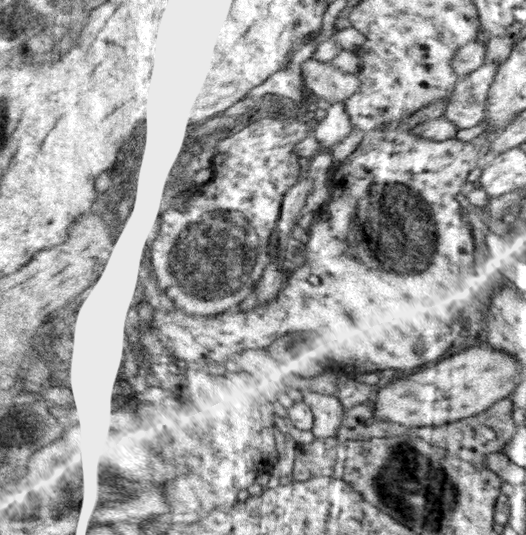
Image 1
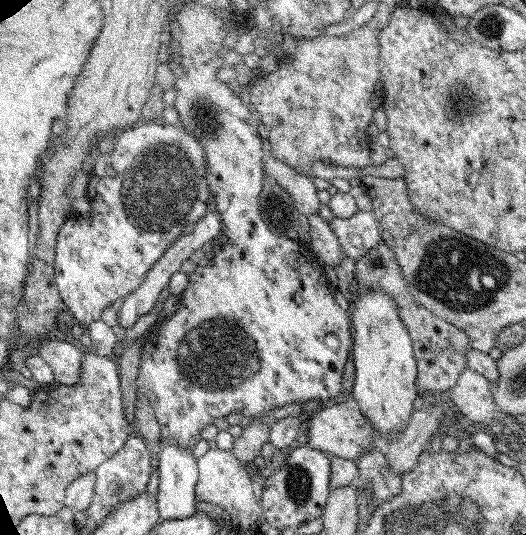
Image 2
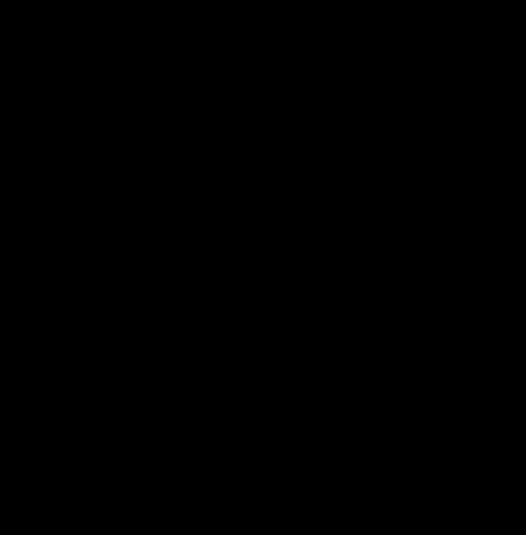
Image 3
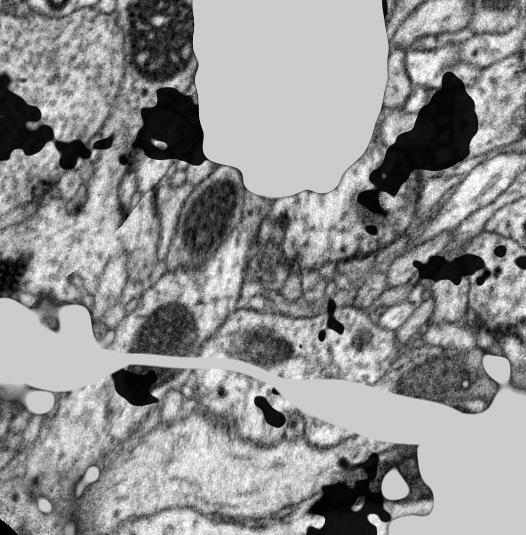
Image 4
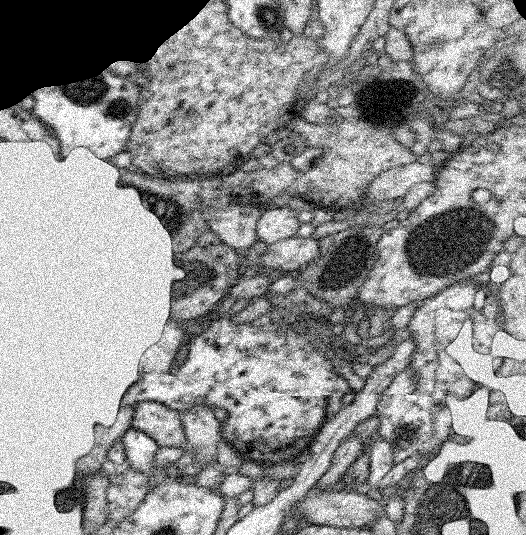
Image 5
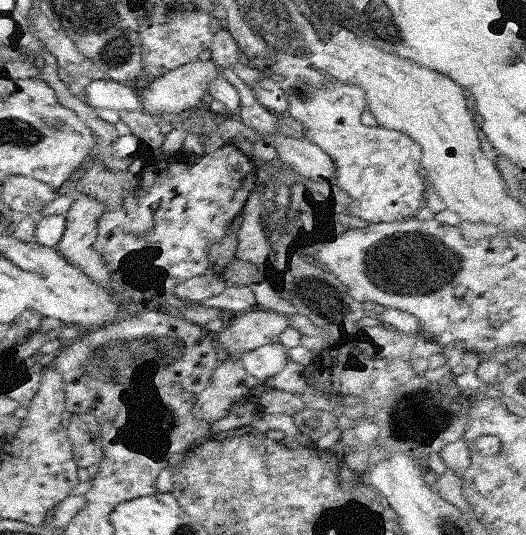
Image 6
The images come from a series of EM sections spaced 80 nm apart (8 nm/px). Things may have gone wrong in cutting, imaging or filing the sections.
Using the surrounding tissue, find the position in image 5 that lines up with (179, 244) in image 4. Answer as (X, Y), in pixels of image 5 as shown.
(364, 241)

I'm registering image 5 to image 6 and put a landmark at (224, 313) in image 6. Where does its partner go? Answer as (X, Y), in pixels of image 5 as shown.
(259, 284)

